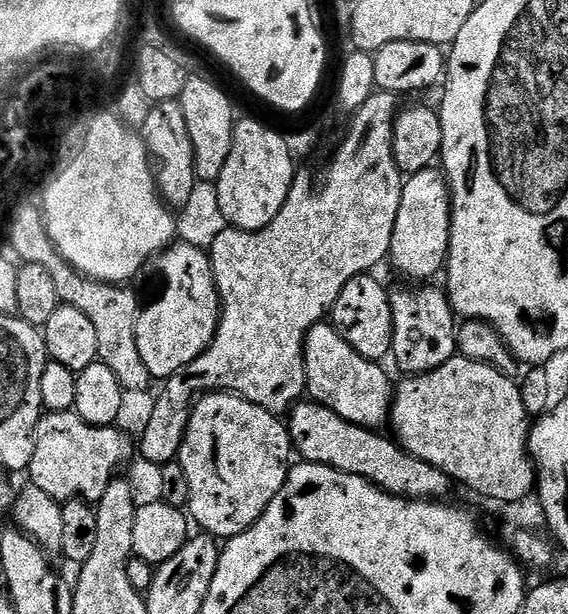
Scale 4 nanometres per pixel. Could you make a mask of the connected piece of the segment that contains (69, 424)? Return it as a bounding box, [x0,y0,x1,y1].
[29,412,133,502]

